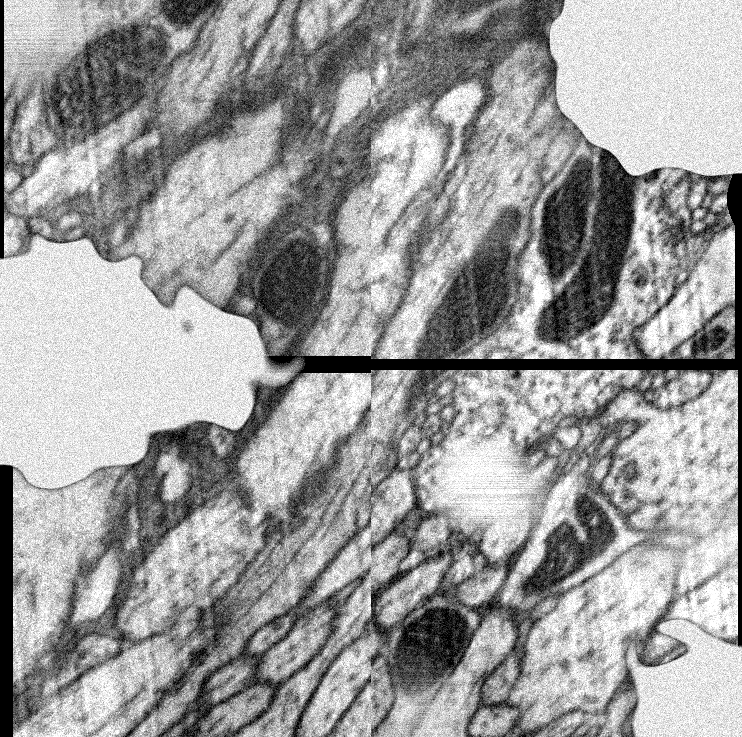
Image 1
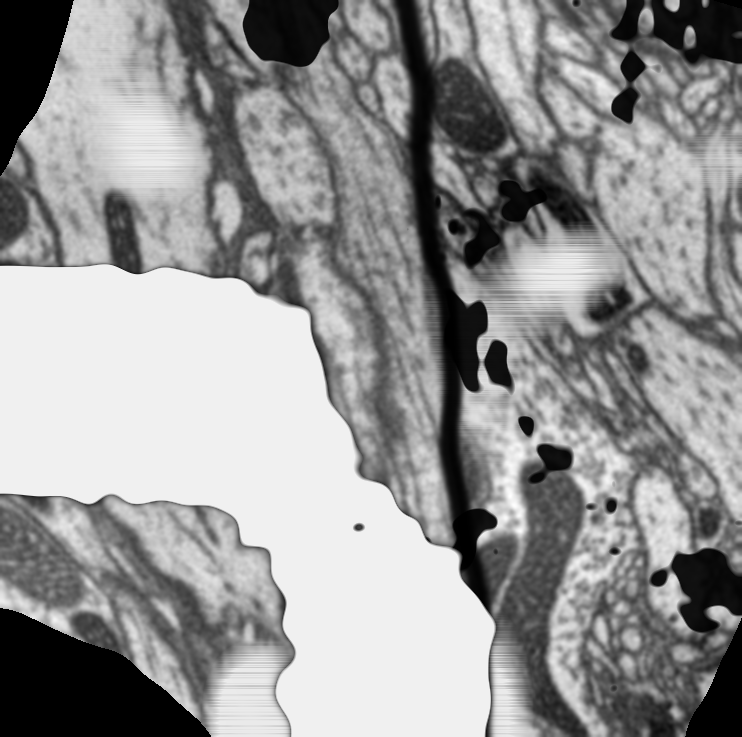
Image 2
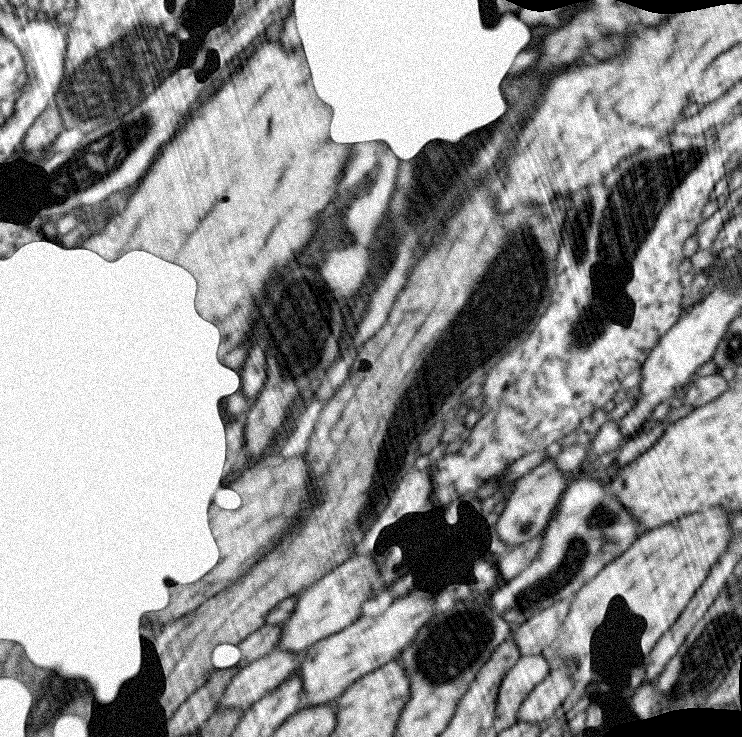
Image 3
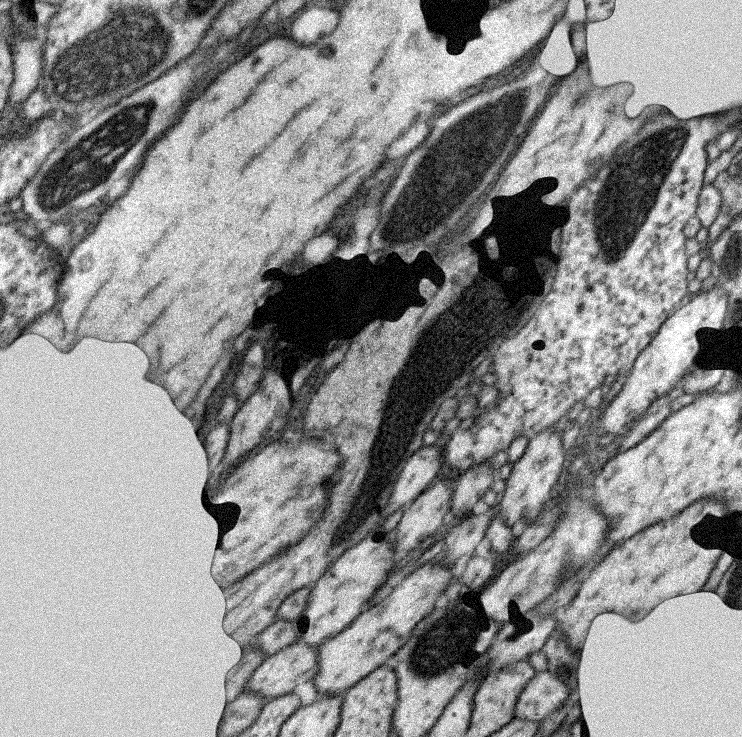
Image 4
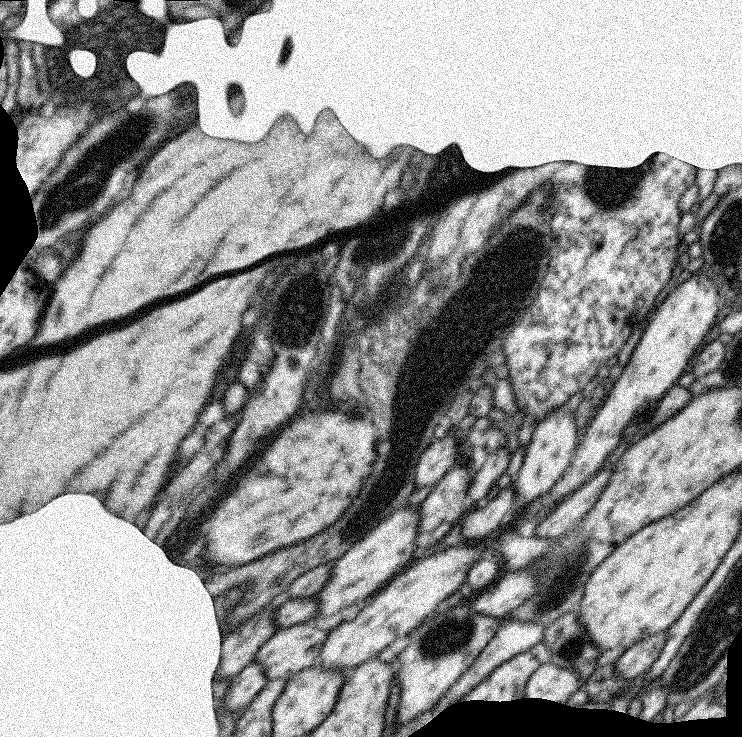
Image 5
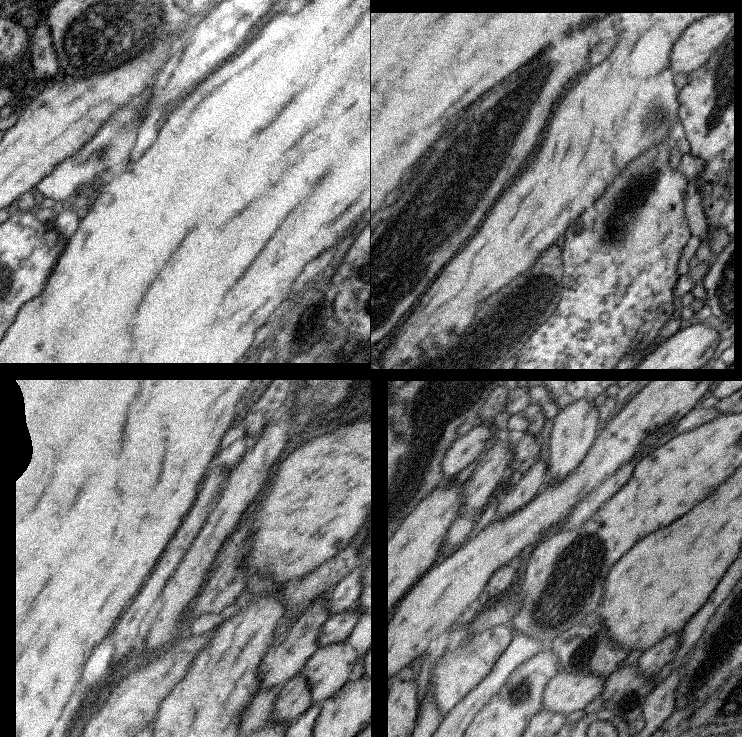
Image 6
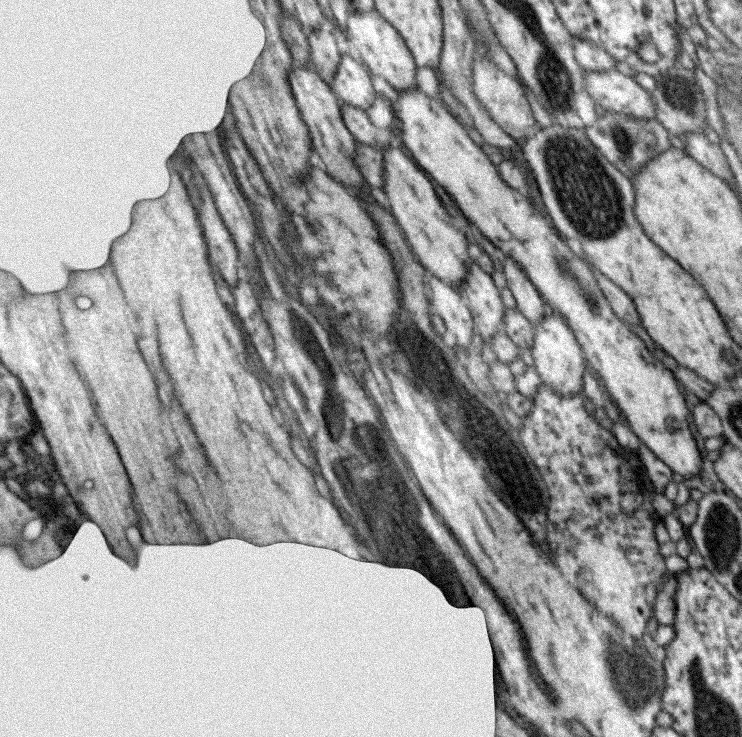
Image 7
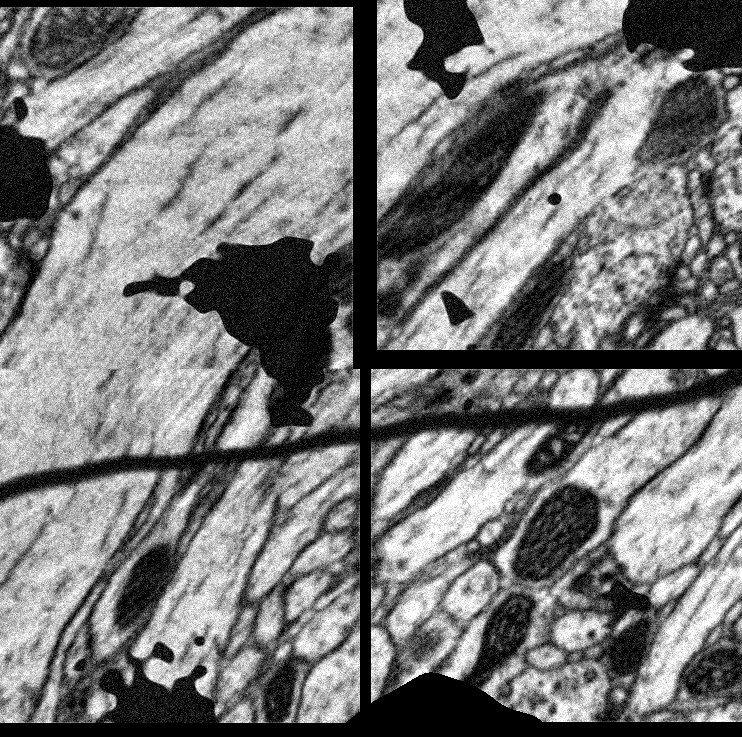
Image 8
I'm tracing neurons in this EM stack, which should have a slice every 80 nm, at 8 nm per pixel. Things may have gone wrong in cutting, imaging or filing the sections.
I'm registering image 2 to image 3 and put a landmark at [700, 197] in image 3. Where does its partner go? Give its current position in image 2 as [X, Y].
[577, 666]

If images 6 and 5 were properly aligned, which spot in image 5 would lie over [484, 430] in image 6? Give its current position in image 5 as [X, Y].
[459, 430]

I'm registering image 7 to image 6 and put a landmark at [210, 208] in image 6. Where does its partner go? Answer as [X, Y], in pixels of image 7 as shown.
[181, 496]

